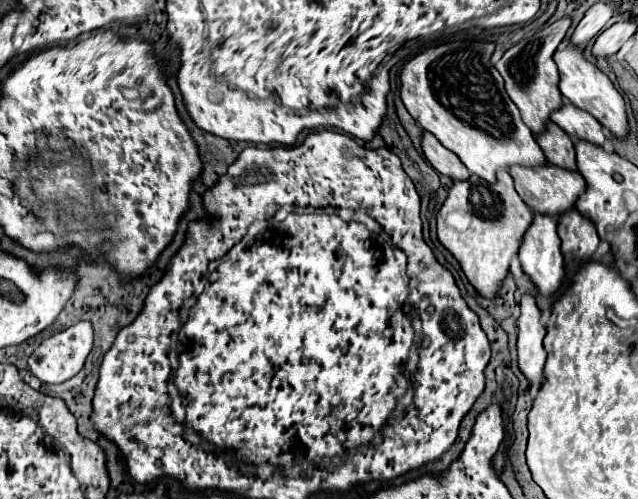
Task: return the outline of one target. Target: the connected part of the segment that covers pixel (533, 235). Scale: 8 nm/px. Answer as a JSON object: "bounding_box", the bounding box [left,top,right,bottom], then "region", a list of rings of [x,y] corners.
{"bounding_box":[520,215,564,297],"region":[[[536,215],[534,223],[524,235],[522,247],[520,247],[520,265],[524,273],[530,277],[530,281],[536,285],[538,293],[542,297],[556,295],[564,285],[564,257],[560,253],[560,237],[556,233],[556,221],[548,215]]]}

